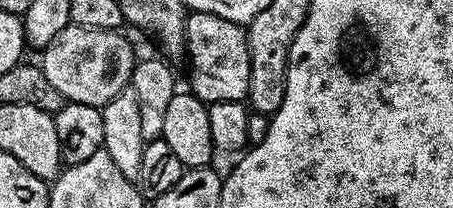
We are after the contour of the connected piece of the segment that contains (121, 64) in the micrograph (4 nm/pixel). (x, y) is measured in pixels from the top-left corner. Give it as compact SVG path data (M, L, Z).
M73 24L66 26L64 32L41 51L40 58L44 76L48 76L48 81L64 95L67 103L79 102L99 108L129 87L136 61L134 50L122 32Z

